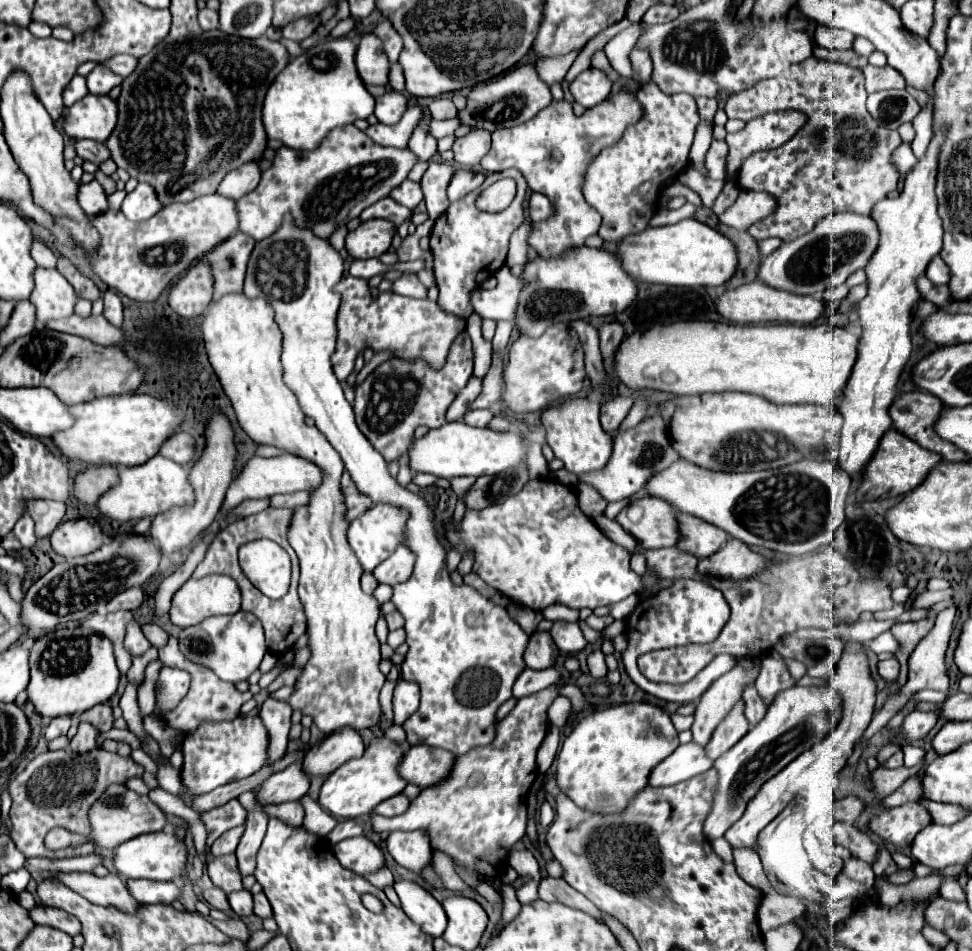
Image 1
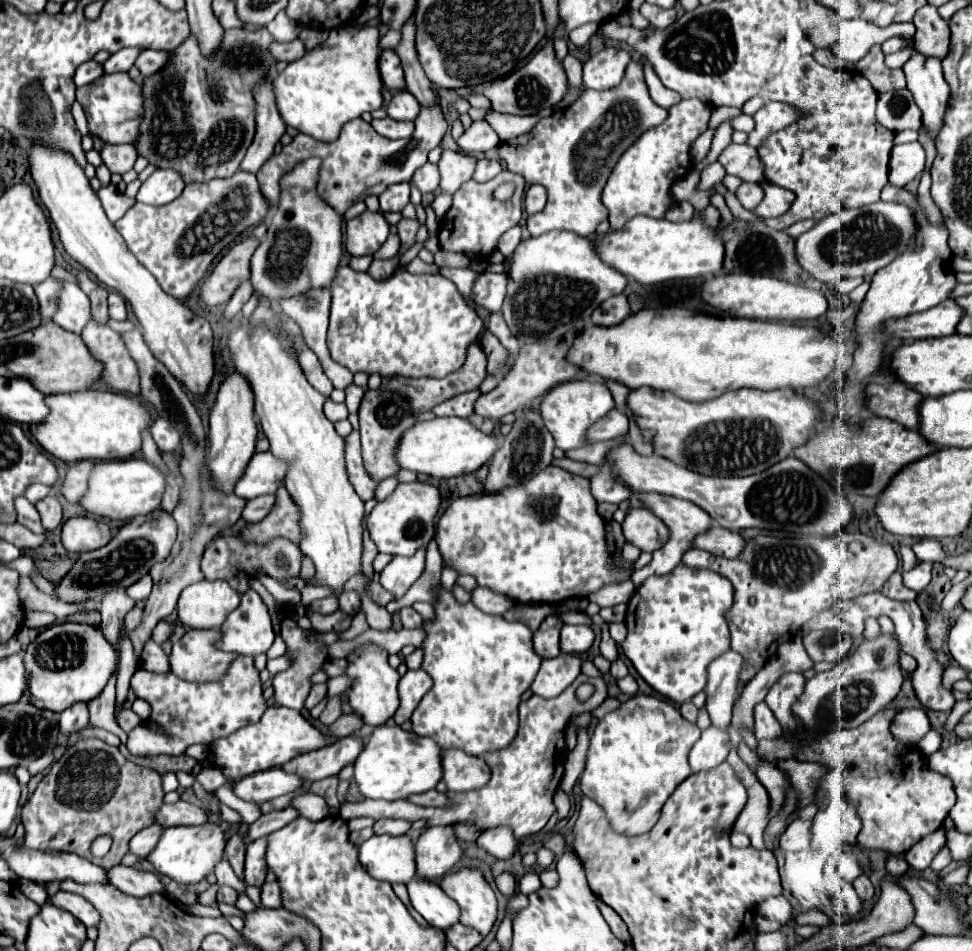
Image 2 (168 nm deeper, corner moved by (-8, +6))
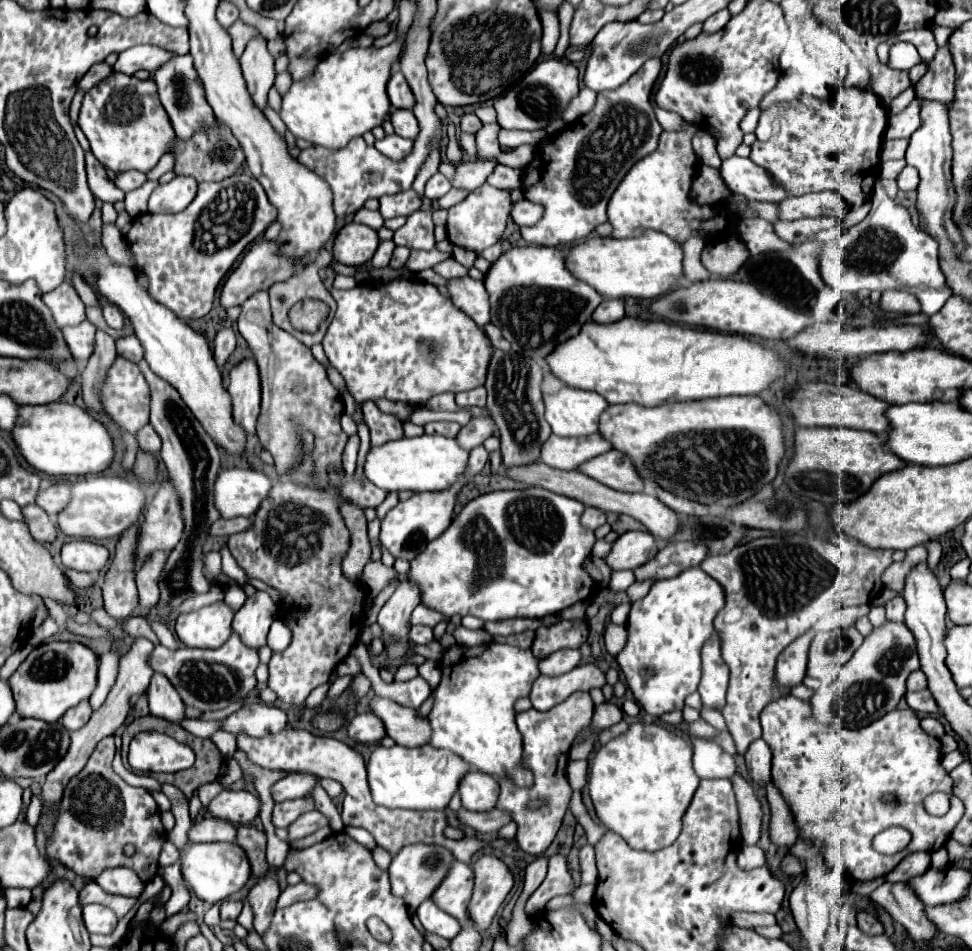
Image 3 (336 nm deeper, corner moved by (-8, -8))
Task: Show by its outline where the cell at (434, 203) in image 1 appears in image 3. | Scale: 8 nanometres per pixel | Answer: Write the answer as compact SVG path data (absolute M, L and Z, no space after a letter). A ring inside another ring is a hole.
M492 160L458 162L450 184L452 184L452 188L474 192L476 188L480 188L486 182L486 178L488 178L488 174L492 172L494 166L496 166L496 162L492 162Z

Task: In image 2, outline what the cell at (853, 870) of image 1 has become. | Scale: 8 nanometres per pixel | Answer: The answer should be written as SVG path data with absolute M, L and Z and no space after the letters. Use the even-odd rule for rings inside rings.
M864 874L854 880L854 890L856 890L856 894L860 896L862 902L870 902L874 898L874 886L870 884L868 876L864 876Z

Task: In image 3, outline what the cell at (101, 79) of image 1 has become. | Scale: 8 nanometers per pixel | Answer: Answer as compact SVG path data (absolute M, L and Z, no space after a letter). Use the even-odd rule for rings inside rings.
M136 46L136 48L128 48L124 50L116 64L114 64L114 72L122 72L122 74L136 74L138 70L148 70L154 72L160 64L164 64L166 60L170 60L172 54L164 52L162 48L154 48L154 46Z

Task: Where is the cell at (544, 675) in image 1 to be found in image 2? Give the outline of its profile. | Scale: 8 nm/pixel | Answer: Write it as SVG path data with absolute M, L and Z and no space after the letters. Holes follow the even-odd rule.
M558 654L552 660L542 660L540 672L532 682L532 692L542 698L562 694L582 672L582 658L572 654Z

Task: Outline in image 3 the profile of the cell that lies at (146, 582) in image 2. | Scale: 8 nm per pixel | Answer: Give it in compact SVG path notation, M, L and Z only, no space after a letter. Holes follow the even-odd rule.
M152 556L140 572L136 572L136 586L140 594L140 606L142 608L154 608L158 604L158 588L156 588L156 576L160 576L160 568L164 566L164 556Z

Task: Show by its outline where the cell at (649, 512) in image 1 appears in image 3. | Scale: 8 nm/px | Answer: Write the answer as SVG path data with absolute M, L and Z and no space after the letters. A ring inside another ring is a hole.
M626 532L614 544L606 562L612 570L634 570L650 562L658 552L656 538L650 532Z

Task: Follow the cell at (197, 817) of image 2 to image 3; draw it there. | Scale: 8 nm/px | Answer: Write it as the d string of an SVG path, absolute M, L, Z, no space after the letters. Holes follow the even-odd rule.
M212 816L194 822L192 828L188 830L190 842L234 842L234 838L236 838L236 826Z

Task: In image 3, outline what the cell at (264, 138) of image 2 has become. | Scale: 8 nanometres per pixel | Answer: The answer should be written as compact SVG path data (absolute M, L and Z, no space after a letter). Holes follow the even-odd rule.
M256 38L246 46L240 58L240 66L254 104L264 112L268 106L268 90L272 88L276 76L274 58L266 50L264 38Z

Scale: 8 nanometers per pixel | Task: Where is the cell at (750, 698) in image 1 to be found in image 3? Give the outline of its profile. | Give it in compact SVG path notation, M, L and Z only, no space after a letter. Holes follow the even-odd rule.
M758 738L750 744L748 752L744 754L748 770L752 774L754 780L758 780L760 784L766 784L770 780L770 762L772 762L772 750L770 746L764 742L764 738Z

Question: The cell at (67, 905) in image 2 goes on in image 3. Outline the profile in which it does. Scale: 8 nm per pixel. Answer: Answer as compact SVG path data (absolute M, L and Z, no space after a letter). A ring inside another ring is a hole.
M98 904L82 906L82 920L90 934L112 934L118 924L116 914Z

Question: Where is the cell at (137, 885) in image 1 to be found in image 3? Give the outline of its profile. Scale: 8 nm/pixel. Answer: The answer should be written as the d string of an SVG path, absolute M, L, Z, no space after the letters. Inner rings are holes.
M108 868L96 878L96 884L108 894L120 894L128 898L140 898L144 892L144 882L130 868Z

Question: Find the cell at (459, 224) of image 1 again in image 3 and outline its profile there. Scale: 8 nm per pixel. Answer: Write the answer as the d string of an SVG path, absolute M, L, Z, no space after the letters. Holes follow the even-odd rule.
M482 184L480 188L476 188L476 192L470 192L462 202L458 202L456 206L452 206L448 210L448 224L446 224L448 240L454 246L468 248L468 250L480 254L482 250L500 242L500 238L506 230L506 222L510 218L510 212L512 212L510 192Z

